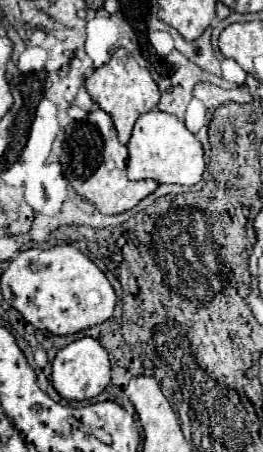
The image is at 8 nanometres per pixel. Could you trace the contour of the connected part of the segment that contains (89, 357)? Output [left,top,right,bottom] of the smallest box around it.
[53,338,111,400]

